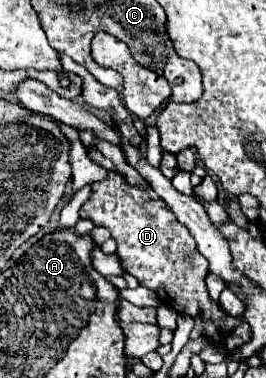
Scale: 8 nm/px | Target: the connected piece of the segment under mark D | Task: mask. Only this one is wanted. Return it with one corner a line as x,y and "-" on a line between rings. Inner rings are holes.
108,173
108,177
100,183
92,183
92,197
82,205
80,217
88,217
94,221
94,225
104,225
110,229
112,239
118,243
118,257
124,265
124,269
140,279
140,285
156,291
160,301
168,307
172,307
178,313
186,313
192,319
202,317
202,335
218,349
226,351
226,355
236,353
242,345
250,343
250,327
244,319
236,319
222,311
218,301
214,301
206,291
205,277
208,274
208,261
197,249
197,244
190,231
174,217
174,213
166,207
166,203
154,193
144,191
138,187
132,187
126,183
126,179
118,173

